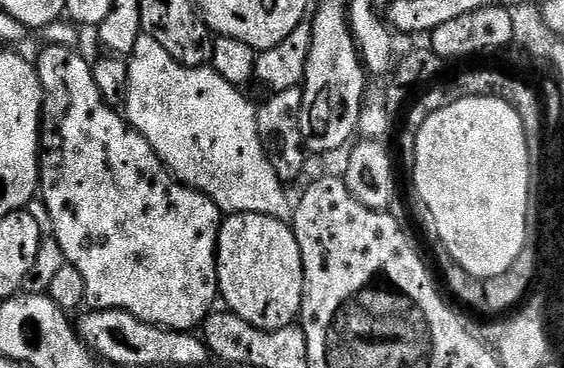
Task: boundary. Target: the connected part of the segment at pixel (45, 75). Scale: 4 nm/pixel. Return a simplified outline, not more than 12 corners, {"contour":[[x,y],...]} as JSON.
{"contour":[[54,43],[40,200],[87,308],[194,331],[223,212]]}

